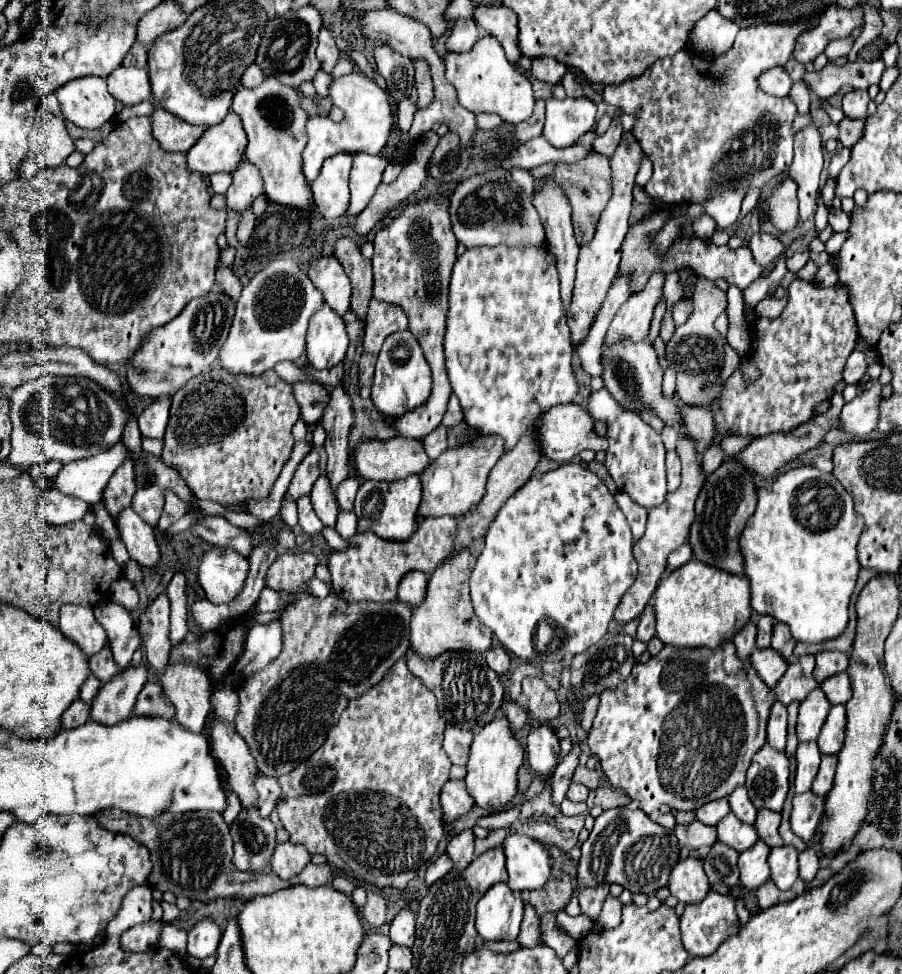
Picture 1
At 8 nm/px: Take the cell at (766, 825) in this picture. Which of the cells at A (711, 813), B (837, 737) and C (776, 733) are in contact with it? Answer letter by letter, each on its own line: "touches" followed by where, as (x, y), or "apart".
A: apart
B: apart
C: apart

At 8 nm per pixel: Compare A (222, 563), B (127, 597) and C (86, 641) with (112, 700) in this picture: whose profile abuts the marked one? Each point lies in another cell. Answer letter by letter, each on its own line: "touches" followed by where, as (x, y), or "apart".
A: apart
B: apart
C: apart

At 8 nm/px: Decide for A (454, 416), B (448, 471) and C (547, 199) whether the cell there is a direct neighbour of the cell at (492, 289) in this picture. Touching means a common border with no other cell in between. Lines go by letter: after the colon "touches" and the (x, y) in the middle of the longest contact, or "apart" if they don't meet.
A: touches (460, 405)
B: touches (497, 436)
C: touches (557, 278)

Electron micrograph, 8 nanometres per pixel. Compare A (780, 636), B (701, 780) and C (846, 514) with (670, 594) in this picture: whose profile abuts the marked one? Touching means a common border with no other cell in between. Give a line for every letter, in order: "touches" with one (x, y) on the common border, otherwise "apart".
A: apart
B: touches (697, 647)
C: touches (750, 594)

